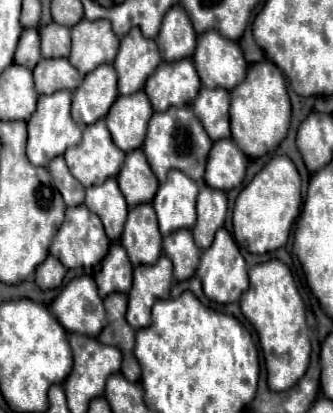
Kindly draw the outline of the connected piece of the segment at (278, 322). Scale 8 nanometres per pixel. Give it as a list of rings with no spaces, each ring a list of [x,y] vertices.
[[[269,259],[251,267],[249,281],[249,289],[241,295],[241,311],[259,335],[259,345],[263,349],[269,373],[269,387],[275,391],[285,391],[293,387],[309,367],[311,343],[305,305],[291,269],[279,259]]]

